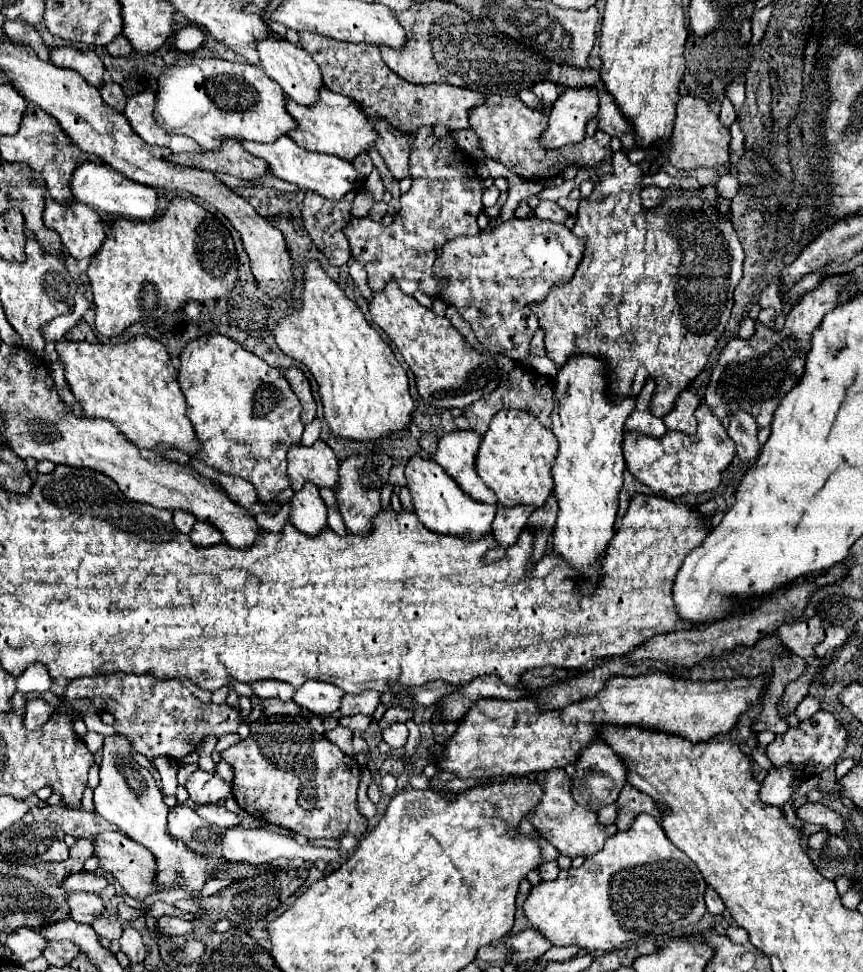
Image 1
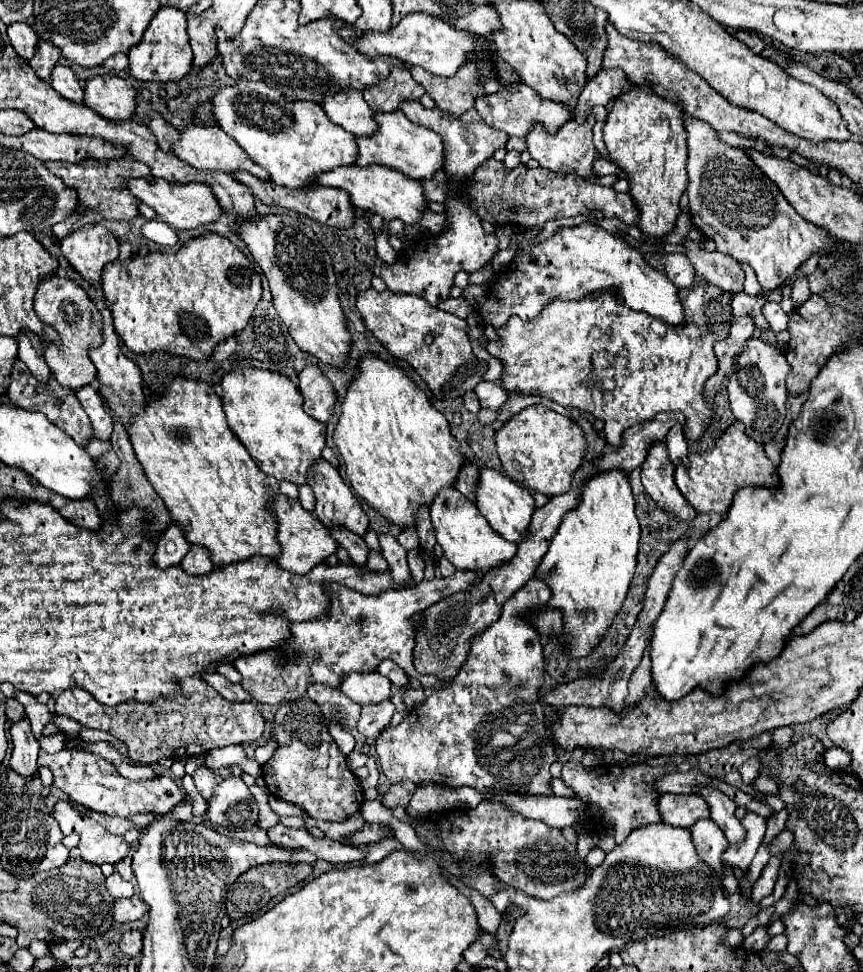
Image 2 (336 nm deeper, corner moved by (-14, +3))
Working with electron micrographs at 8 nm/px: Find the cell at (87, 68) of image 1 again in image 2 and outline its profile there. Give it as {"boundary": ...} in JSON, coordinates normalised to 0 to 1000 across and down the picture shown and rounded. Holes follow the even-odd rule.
{"boundary":[[[110,77],[98,83],[96,106],[124,122],[149,122],[156,116],[156,100],[159,94],[147,85],[147,81],[138,77]]]}

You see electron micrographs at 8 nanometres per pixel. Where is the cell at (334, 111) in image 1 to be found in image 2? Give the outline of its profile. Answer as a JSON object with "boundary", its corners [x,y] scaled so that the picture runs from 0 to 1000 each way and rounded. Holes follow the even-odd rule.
{"boundary":[[[467,114],[437,116],[437,135],[430,141],[414,141],[414,170],[448,170],[476,184],[499,184],[504,176],[513,172],[513,147],[511,141],[492,131],[476,127]]]}

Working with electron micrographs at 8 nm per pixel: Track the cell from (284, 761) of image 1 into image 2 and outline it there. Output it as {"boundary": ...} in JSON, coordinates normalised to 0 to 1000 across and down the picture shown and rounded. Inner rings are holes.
{"boundary":[[[360,719],[326,725],[314,744],[314,760],[321,764],[321,773],[305,787],[305,801],[314,818],[377,845],[400,845],[416,834],[421,824],[416,801],[402,789],[402,779],[381,756],[374,734]]]}

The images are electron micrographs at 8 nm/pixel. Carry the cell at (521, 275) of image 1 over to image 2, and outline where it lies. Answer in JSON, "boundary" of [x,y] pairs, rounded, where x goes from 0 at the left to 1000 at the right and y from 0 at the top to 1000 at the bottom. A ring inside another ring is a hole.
{"boundary":[[[685,229],[650,234],[634,248],[615,252],[599,262],[576,291],[569,293],[569,303],[555,314],[555,326],[560,332],[578,338],[594,324],[622,326],[636,308],[676,308],[687,299],[708,295],[717,299],[720,312],[729,318],[747,320],[759,328],[768,328],[773,334],[791,332],[791,316],[784,295],[768,281],[754,277],[743,260],[722,246]]]}

